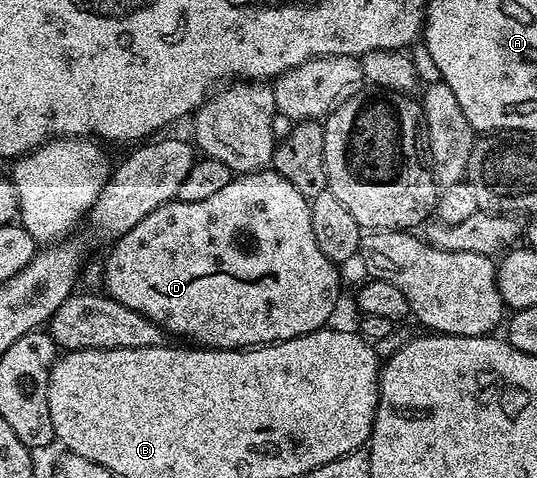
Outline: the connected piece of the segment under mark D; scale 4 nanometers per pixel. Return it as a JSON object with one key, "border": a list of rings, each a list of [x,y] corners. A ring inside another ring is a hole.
{"border":[[[271,169],[263,171],[250,171],[237,174],[225,185],[219,193],[205,197],[203,201],[182,201],[173,199],[166,205],[158,205],[154,213],[146,213],[130,233],[115,240],[111,244],[112,252],[104,263],[103,290],[114,301],[142,313],[150,321],[154,321],[160,330],[169,336],[181,335],[181,340],[201,347],[214,347],[217,351],[239,351],[241,347],[258,347],[269,343],[281,343],[287,339],[297,339],[321,330],[324,323],[336,311],[336,302],[340,299],[340,270],[330,257],[322,253],[315,241],[313,222],[311,221],[311,202],[286,177]]]}

